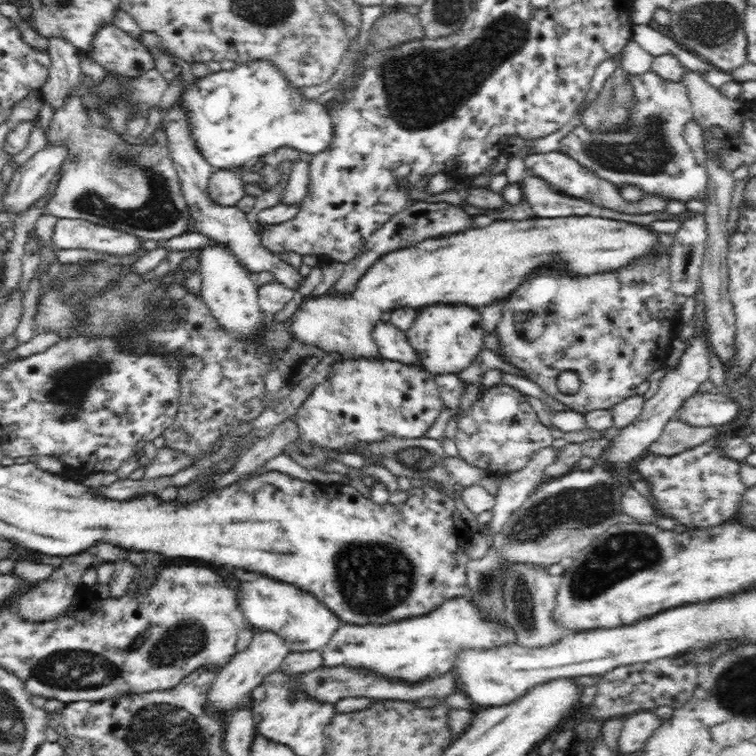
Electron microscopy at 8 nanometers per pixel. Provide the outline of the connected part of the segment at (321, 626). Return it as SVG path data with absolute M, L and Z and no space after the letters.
M260 575L253 582L238 581L238 607L255 630L271 630L287 643L289 652L321 650L343 622L313 594L293 584Z

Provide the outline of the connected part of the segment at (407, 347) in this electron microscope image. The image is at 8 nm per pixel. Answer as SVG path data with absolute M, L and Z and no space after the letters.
M378 321L371 330L372 338L377 344L381 358L402 362L406 365L418 365L418 357L413 346L408 342L405 331L392 323Z

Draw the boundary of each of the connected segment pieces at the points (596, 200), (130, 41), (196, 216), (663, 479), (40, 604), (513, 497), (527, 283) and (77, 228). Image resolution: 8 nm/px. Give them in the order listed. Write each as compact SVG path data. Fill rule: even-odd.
M546 152L546 154L526 154L524 155L525 168L534 172L538 177L550 183L557 192L574 198L582 198L582 200L590 200L594 206L601 208L610 208L616 212L624 212L624 214L650 214L650 212L666 211L666 204L670 200L660 198L659 196L645 195L638 202L628 202L622 198L619 188L598 178L596 174L592 174L588 168L580 166L577 160L560 152Z
M105 25L92 38L89 55L110 73L138 77L155 68L152 53L132 35L115 25Z
M174 104L168 110L158 110L157 107L152 108L149 111L147 125L142 130L142 134L140 133L140 138L152 136L155 128L160 125L166 131L168 151L170 151L172 163L174 163L178 179L180 179L182 195L184 195L186 204L189 206L189 211L191 212L191 220L196 225L195 232L202 233L214 241L227 245L239 262L252 273L271 272L274 274L275 280L292 291L298 290L303 278L298 272L298 268L286 263L278 255L264 248L264 245L261 243L261 235L254 232L252 224L248 222L246 213L238 209L238 207L227 208L222 206L214 202L214 199L210 197L210 193L208 193L208 180L218 168L210 165L195 147L195 140L189 131L187 112L181 108L181 104Z
M707 441L672 457L646 454L634 467L636 474L648 482L650 492L658 501L654 508L688 528L712 528L731 522L747 490L740 481L738 462L722 456L713 442Z
M99 542L89 549L84 550L84 552L72 556L69 562L65 562L61 566L58 566L58 568L55 568L54 572L48 578L34 583L33 588L21 594L18 602L16 602L19 615L30 622L46 622L60 618L64 610L72 610L74 604L79 602L76 590L83 584L82 576L88 568L95 569L100 564L106 562L113 564L118 559L129 560L132 565L140 568L140 566L144 566L148 562L148 555L151 555L149 551L134 551L111 545L107 542Z
M550 446L534 454L521 470L504 476L495 497L496 505L491 511L492 520L488 522L493 536L500 534L510 515L522 507L542 482L548 480L544 470L559 458L559 450Z
M666 252L658 256L640 256L618 270L592 276L571 276L560 268L548 270L544 266L524 280L504 301L502 318L495 332L501 358L519 368L527 378L568 409L584 414L611 409L618 402L634 396L638 386L646 382L650 374L665 366L675 337L672 322L679 313L676 296L671 287L669 255ZM568 370L579 376L580 386L576 394L564 394L556 386L558 376Z
M57 218L52 245L60 248L84 248L116 257L140 250L140 239L126 232L97 226L81 218Z

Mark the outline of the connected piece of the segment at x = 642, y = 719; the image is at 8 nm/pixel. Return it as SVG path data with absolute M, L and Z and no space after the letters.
M641 711L626 716L622 732L618 736L620 752L642 751L648 738L662 723L663 719L656 716L653 711Z

